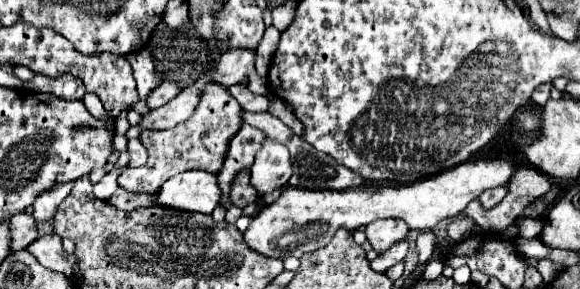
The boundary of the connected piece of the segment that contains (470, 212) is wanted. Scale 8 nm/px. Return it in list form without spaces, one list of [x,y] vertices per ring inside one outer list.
[[[524,165],[510,177],[508,195],[500,205],[490,211],[484,211],[476,199],[466,207],[464,217],[478,223],[484,231],[504,231],[528,209],[528,205],[542,199],[548,191],[548,177],[532,165]]]

